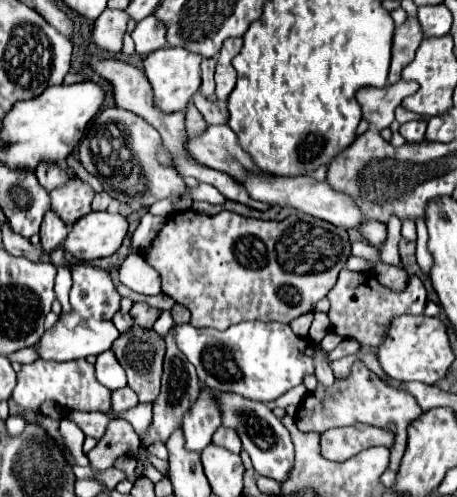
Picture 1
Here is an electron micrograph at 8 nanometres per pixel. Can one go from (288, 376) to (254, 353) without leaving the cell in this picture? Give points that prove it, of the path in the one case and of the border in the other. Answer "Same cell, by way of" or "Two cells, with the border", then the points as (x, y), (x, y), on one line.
Same cell, by way of (271, 363)

